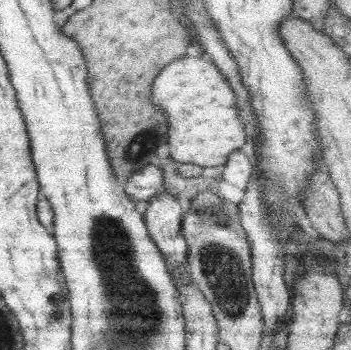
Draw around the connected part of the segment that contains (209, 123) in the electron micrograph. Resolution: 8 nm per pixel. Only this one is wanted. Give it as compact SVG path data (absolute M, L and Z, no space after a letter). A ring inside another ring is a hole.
M186 55L170 63L156 77L152 95L152 102L166 111L168 145L174 162L203 168L223 166L228 155L240 151L247 141L234 90L226 76L206 57Z

